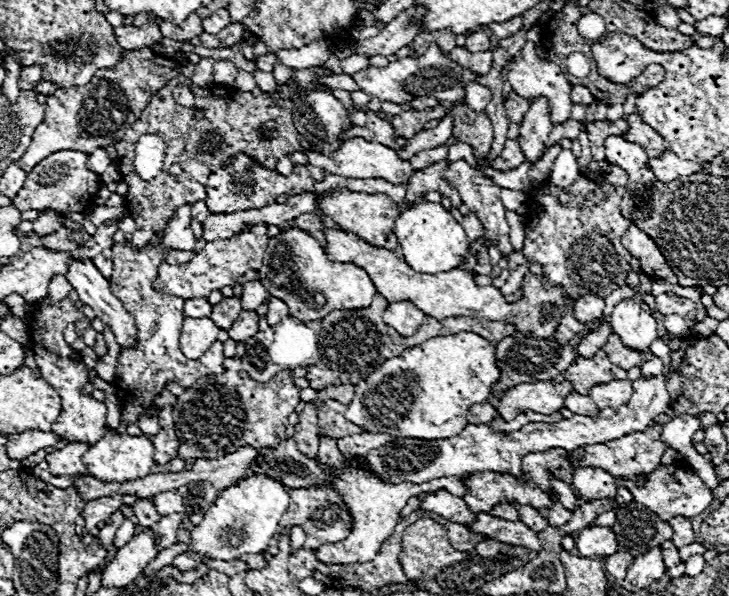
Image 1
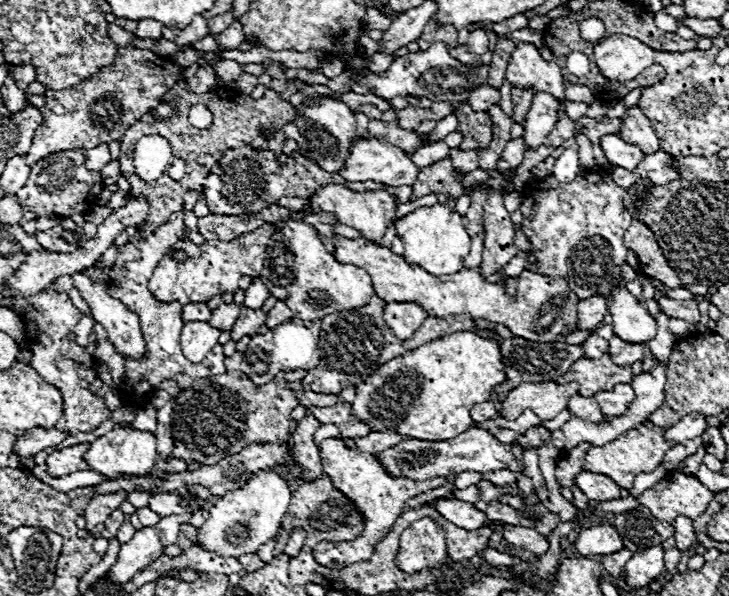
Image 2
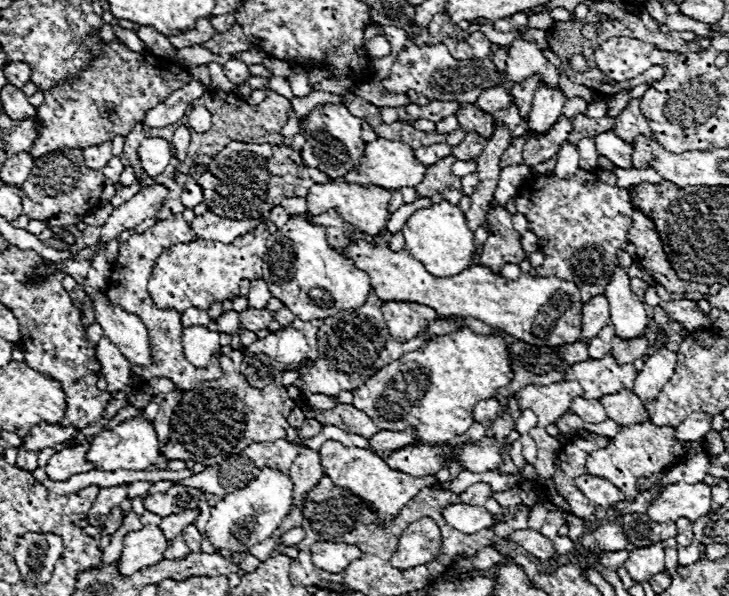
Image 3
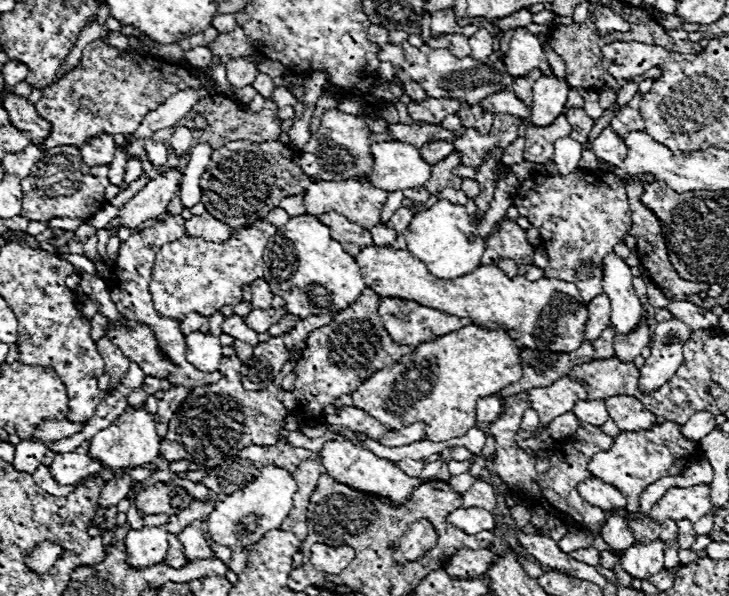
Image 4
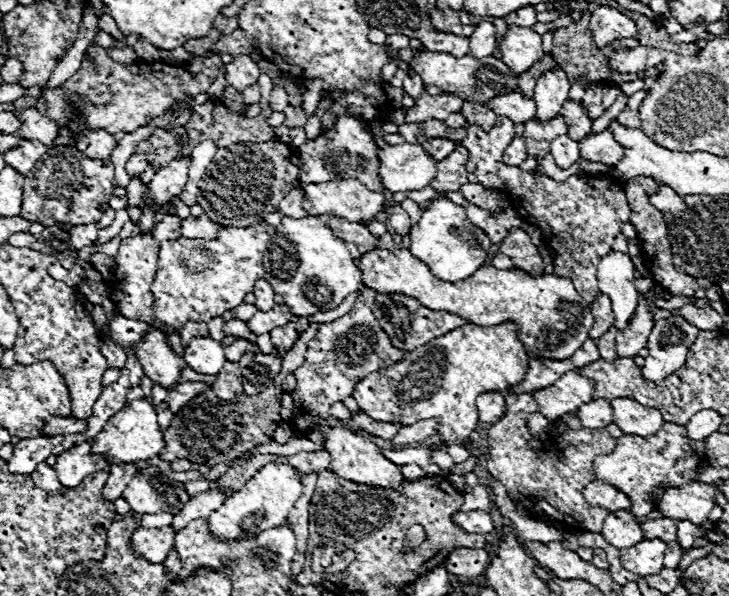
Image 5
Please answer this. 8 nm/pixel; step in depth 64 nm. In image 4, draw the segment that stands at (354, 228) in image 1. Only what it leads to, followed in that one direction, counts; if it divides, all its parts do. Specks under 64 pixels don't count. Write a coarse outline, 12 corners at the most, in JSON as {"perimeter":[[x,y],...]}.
{"perimeter":[[314,182],[306,214],[334,210],[368,228],[380,224],[388,192],[368,182]]}

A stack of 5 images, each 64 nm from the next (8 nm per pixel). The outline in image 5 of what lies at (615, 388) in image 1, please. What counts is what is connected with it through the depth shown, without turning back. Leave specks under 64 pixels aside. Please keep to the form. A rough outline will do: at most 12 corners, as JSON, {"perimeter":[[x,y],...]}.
{"perimeter":[[614,398],[614,424],[624,434],[648,438],[664,424],[656,408]]}

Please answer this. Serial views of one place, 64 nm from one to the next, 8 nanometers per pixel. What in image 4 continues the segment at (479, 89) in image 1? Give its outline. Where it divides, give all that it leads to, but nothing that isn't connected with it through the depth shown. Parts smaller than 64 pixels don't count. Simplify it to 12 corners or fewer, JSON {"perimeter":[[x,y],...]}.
{"perimeter":[[508,90],[488,96],[480,106],[494,114],[530,120],[532,106]]}

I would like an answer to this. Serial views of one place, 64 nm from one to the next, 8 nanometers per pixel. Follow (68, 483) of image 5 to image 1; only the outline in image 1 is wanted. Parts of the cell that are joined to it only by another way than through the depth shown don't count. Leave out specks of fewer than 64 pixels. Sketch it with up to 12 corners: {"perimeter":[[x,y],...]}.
{"perimeter":[[72,442],[46,456],[54,476],[82,474],[88,442]]}

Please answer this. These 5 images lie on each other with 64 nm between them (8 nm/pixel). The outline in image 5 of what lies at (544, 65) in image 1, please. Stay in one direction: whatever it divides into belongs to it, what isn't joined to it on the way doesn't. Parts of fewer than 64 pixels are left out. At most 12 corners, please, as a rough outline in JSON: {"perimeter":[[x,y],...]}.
{"perimeter":[[508,26],[498,58],[514,74],[544,56],[540,34]]}

